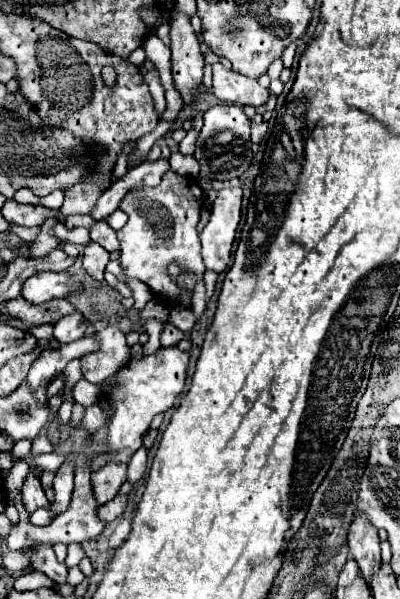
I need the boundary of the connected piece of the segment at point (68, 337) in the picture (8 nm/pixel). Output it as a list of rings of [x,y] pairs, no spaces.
[[[75,311],[63,319],[59,319],[55,323],[55,329],[53,329],[53,337],[65,345],[65,343],[71,343],[71,341],[77,341],[79,337],[85,335],[85,317]]]

